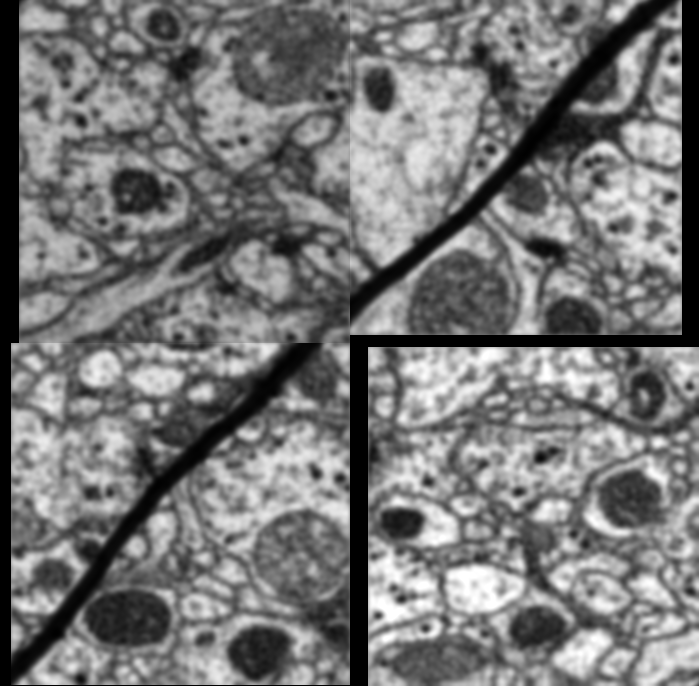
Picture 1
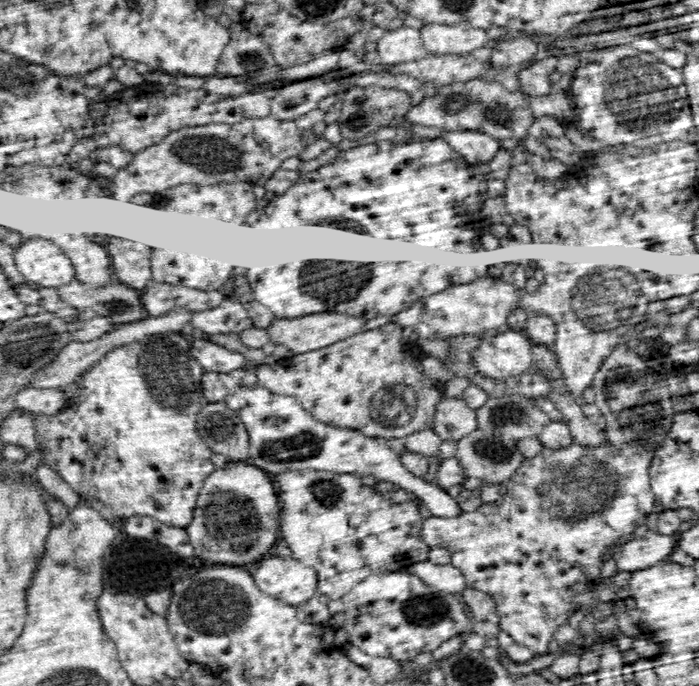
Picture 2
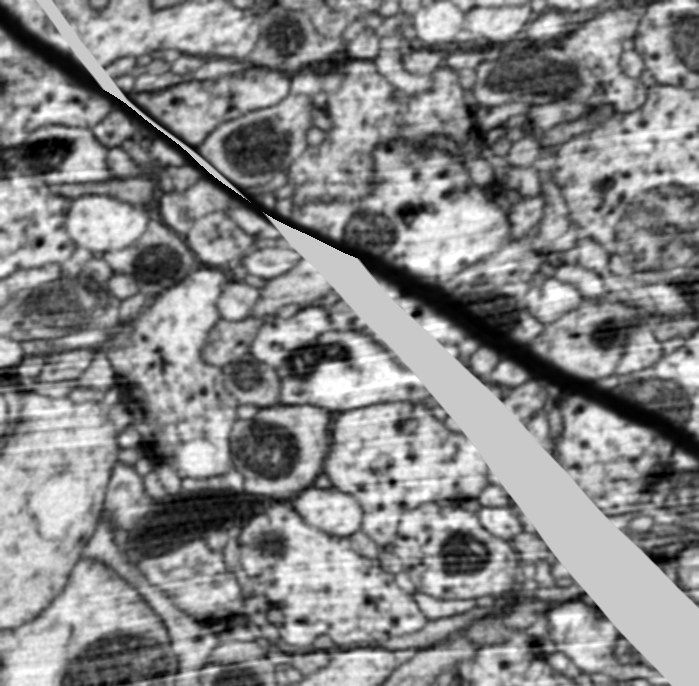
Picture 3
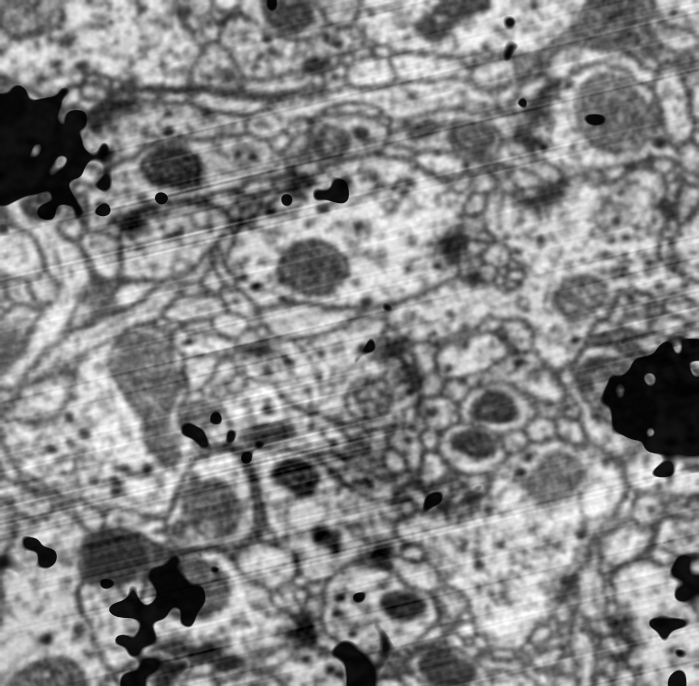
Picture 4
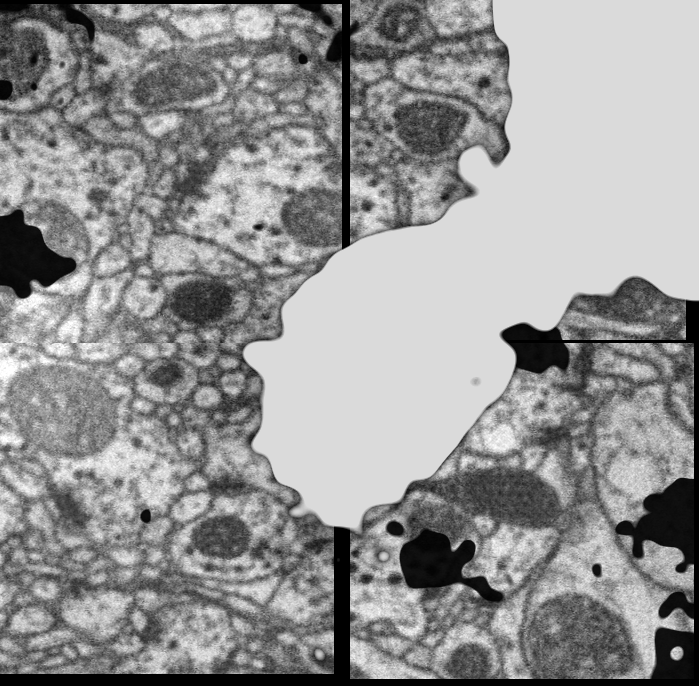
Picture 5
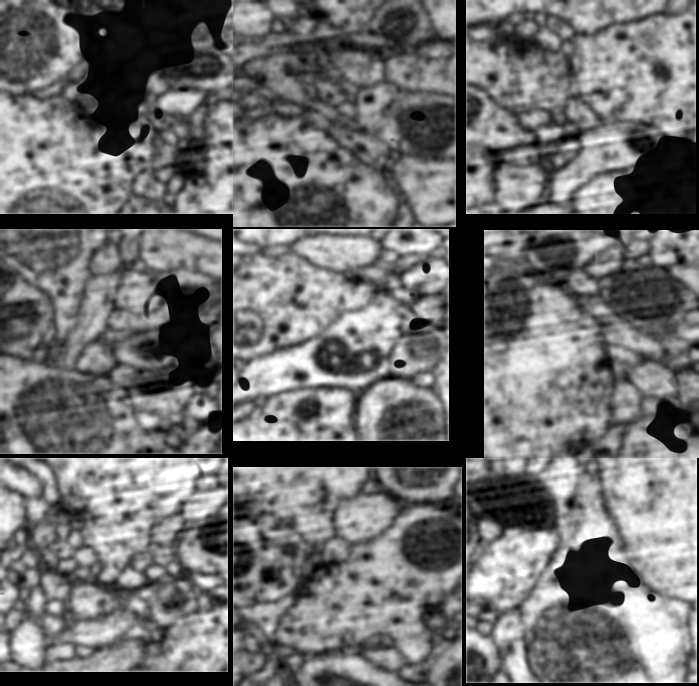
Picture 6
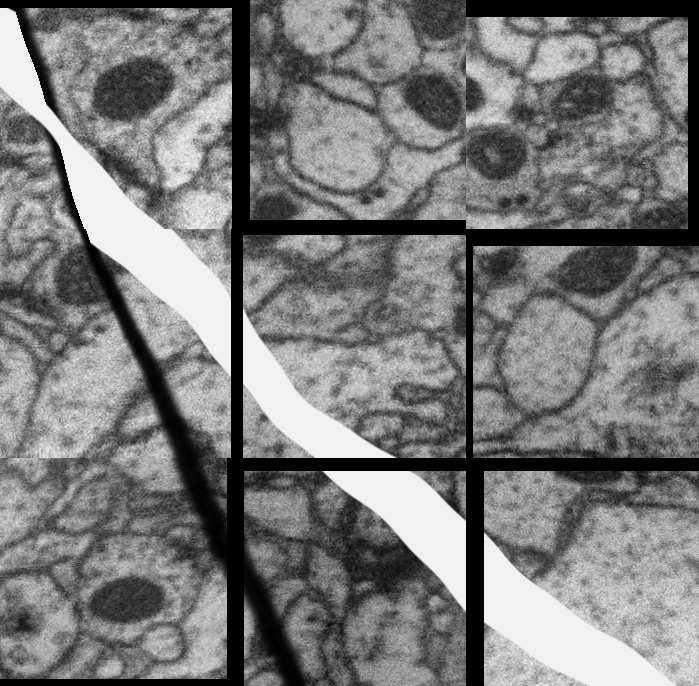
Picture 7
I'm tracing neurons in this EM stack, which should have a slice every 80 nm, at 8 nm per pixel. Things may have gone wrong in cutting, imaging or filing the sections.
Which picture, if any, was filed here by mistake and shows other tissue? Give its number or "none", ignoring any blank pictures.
7

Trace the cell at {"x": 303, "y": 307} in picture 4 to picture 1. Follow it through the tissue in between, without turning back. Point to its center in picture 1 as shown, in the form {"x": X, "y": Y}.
{"x": 692, "y": 653}

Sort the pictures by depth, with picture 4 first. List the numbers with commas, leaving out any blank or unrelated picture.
4, 2, 6, 5, 3, 1

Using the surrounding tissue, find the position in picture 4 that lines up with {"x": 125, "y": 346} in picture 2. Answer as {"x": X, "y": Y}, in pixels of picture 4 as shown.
{"x": 99, "y": 342}

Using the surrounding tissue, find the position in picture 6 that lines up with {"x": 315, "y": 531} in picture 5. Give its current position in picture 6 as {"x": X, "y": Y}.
{"x": 326, "y": 552}

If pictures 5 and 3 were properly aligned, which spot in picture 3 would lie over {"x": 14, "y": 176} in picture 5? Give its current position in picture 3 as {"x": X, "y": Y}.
{"x": 695, "y": 158}

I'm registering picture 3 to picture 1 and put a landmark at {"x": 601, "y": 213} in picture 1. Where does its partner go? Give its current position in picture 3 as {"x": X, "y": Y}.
{"x": 271, "y": 577}

